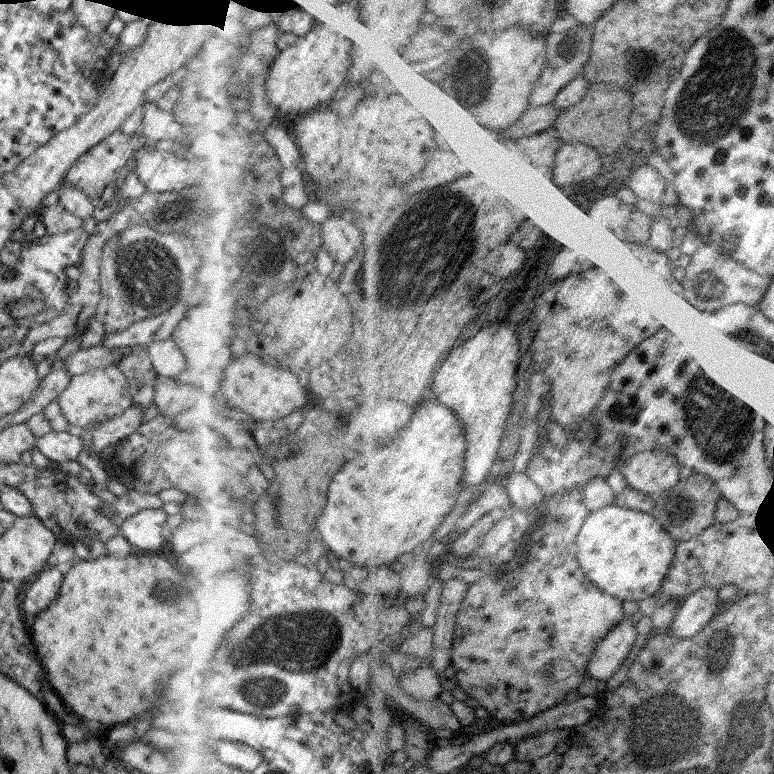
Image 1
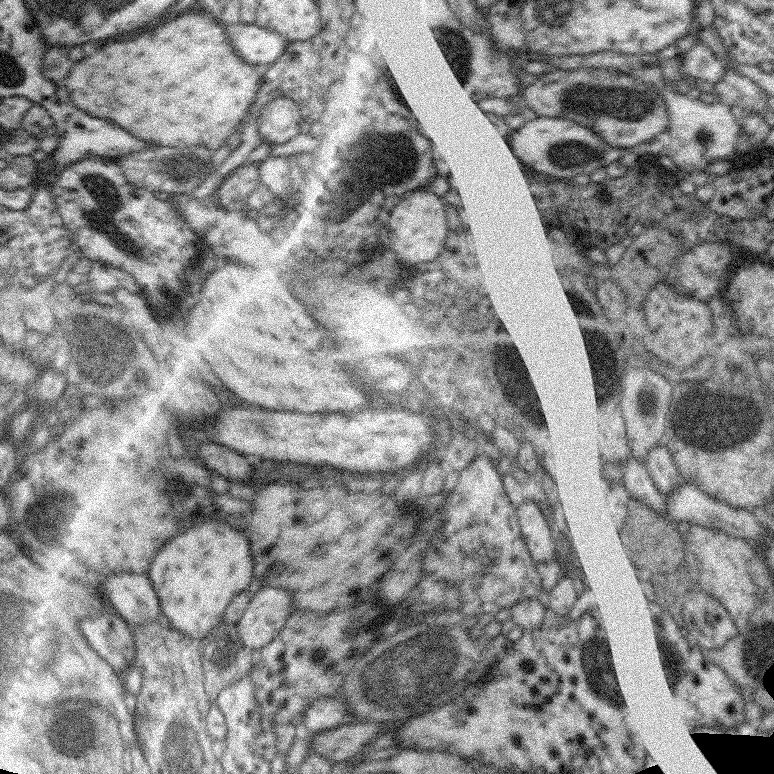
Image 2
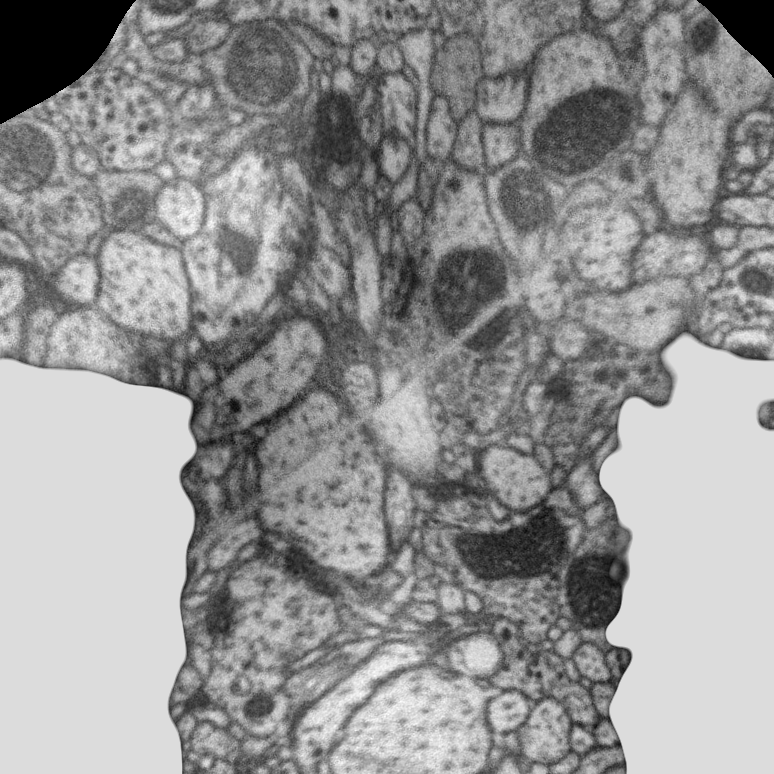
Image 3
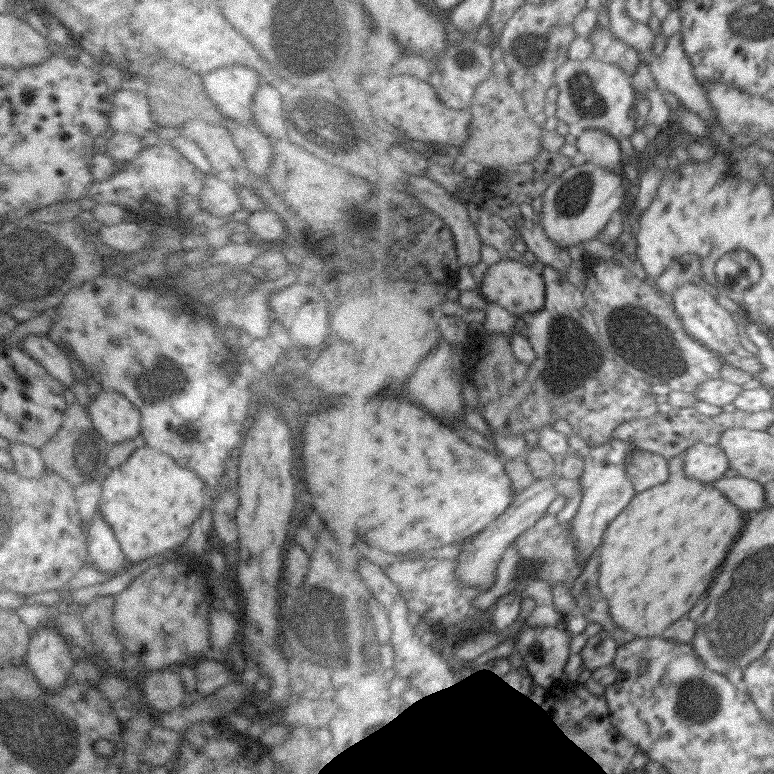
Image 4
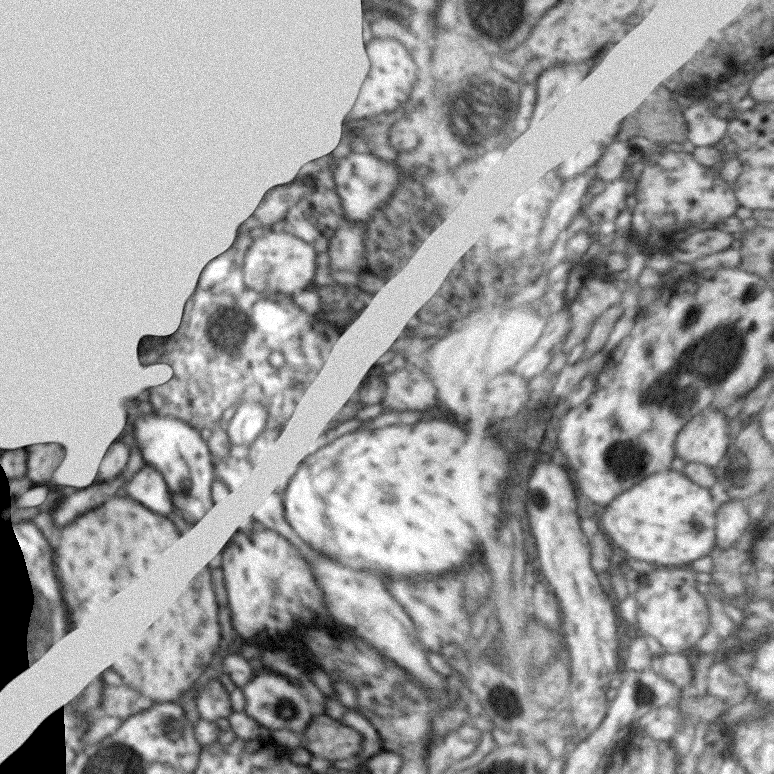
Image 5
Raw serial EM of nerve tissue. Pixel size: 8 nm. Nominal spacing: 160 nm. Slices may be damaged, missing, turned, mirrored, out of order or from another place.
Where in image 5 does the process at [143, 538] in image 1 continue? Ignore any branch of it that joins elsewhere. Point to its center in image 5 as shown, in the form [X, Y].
[148, 487]

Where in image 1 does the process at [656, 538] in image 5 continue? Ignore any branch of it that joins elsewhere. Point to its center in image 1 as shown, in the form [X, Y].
[628, 554]

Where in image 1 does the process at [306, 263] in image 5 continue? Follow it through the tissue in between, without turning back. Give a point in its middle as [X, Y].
[267, 393]

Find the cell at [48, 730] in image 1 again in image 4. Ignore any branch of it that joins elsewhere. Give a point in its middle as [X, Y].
[748, 597]

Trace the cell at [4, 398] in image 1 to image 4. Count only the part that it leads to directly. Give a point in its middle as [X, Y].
[709, 325]

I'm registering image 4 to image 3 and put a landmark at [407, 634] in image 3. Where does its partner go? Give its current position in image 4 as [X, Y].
[570, 505]

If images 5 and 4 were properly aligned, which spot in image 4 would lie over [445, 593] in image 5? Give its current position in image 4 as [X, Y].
[403, 568]

